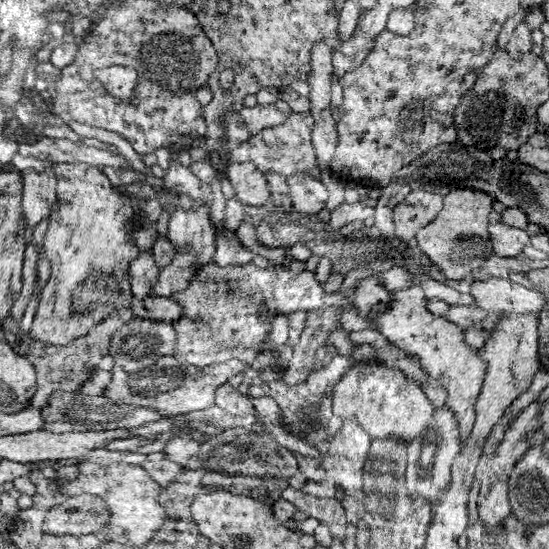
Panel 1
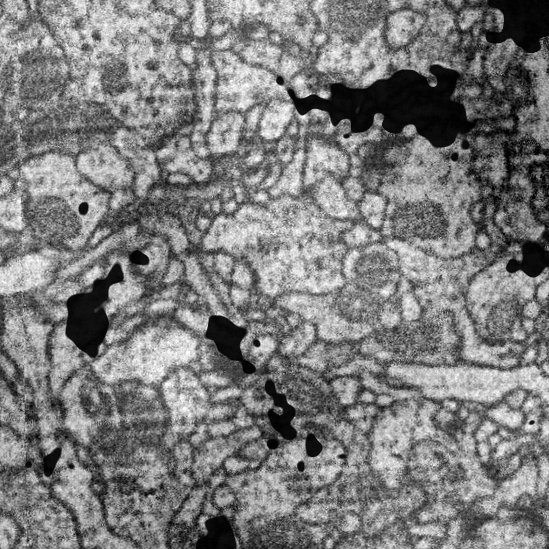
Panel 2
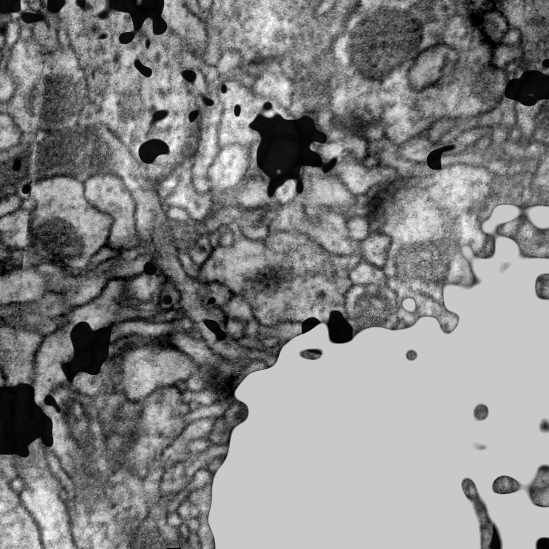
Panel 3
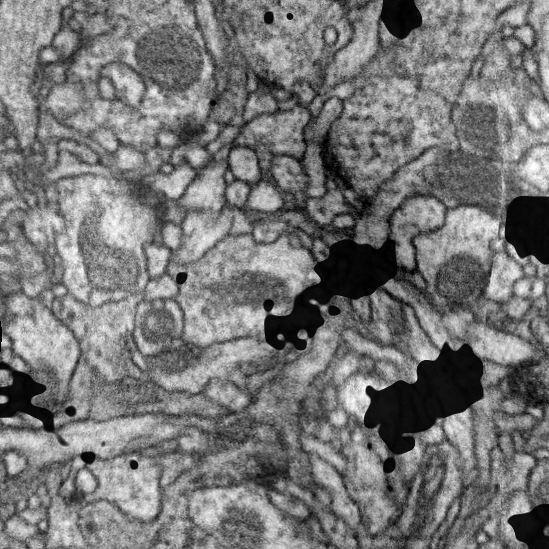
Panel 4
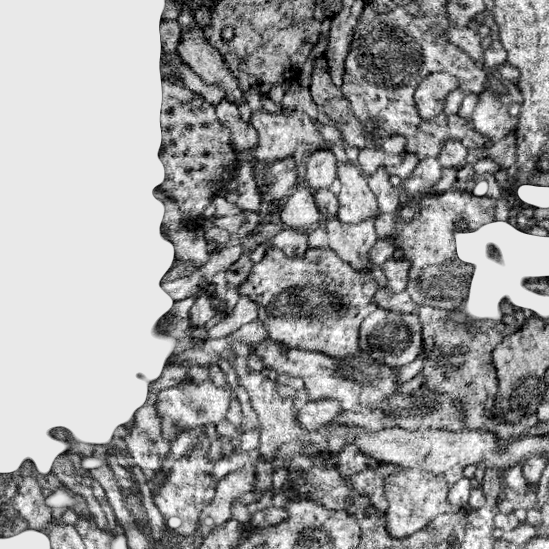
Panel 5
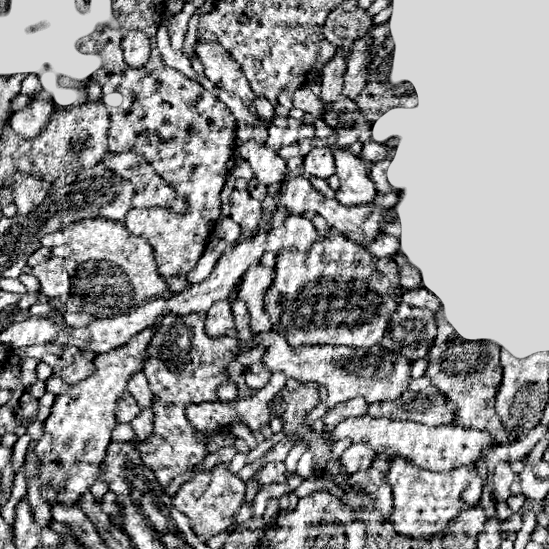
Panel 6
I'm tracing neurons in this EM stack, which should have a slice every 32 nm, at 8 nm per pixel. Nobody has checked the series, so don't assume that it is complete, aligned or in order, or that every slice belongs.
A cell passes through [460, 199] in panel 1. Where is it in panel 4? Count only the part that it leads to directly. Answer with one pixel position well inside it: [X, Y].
[455, 265]

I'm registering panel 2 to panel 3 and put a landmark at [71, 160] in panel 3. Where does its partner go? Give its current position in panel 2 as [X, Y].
[58, 135]

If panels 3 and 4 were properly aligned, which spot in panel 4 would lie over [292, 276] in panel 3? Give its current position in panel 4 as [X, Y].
[232, 287]

